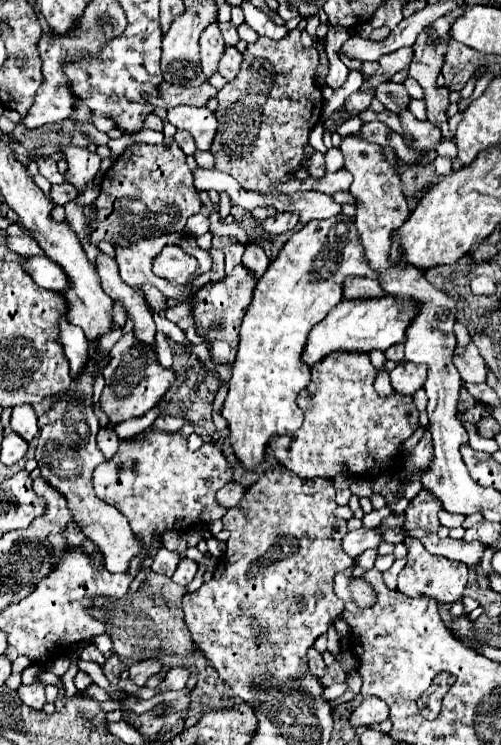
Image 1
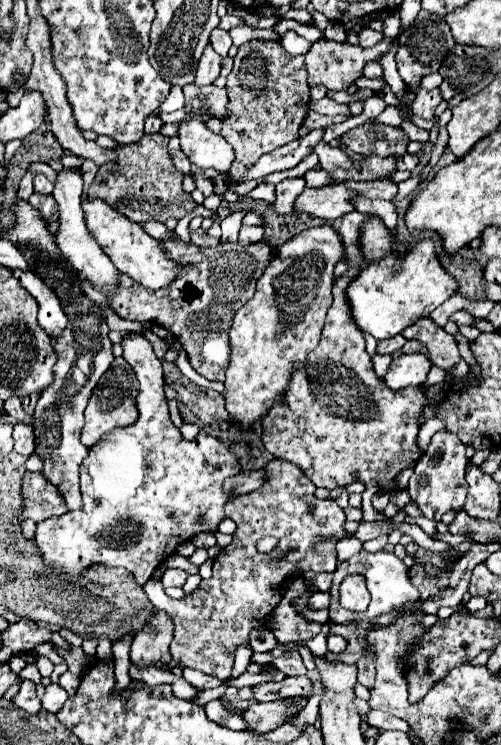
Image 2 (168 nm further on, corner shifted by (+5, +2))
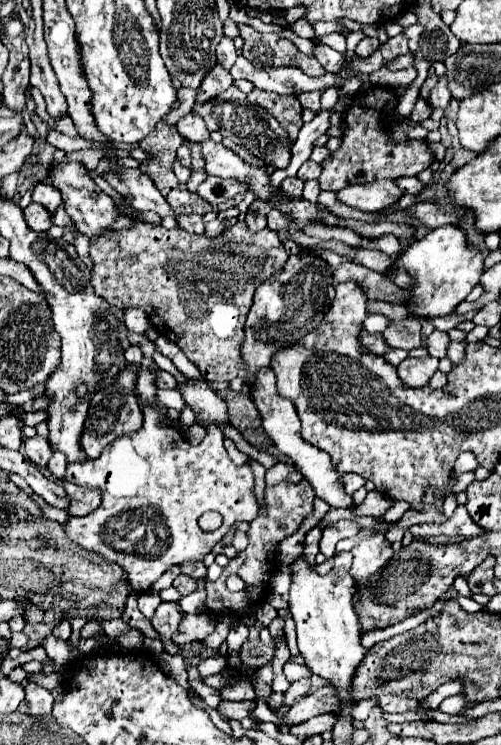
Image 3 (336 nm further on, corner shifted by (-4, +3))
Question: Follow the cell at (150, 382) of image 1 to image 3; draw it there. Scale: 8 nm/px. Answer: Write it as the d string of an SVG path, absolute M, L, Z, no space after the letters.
M136 363L132 365L132 369L124 369L118 375L118 379L114 381L114 387L108 387L106 391L98 391L98 395L92 397L88 417L84 421L82 437L80 437L80 445L86 453L86 459L98 459L102 449L106 445L110 445L114 439L118 439L122 435L128 435L128 433L134 433L142 427L142 411L138 409L136 397L134 397L136 369L138 369Z

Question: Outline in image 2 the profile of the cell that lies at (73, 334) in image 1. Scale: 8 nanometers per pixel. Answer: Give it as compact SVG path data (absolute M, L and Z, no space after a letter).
M13 272L13 276L17 276L19 284L35 296L35 300L39 302L39 324L41 328L51 336L51 338L59 338L61 332L67 328L69 318L67 314L61 310L59 298L57 294L33 272Z

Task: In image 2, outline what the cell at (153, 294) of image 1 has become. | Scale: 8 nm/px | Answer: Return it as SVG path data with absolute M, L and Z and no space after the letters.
M179 238L163 240L165 250L181 264L181 276L169 284L169 288L149 290L129 276L121 276L121 290L109 302L109 306L125 320L157 322L169 328L183 344L191 366L209 380L225 380L225 370L229 366L229 328L233 316L255 292L255 282L263 274L271 260L271 248L261 240L257 244L241 246L219 244L213 248L199 248L195 244L185 244Z

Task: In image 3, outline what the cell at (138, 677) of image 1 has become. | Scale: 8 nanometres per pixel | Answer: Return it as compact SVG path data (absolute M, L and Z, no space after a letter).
M160 603L154 617L152 617L152 627L166 639L170 639L176 629L178 629L178 623L182 619L184 611L178 603Z

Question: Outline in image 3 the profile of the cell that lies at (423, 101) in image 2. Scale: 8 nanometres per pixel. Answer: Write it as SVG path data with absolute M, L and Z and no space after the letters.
M442 75L442 77L438 77L438 83L436 83L436 87L430 91L428 105L430 105L432 109L436 109L436 107L442 107L442 109L446 109L446 107L448 107L448 103L450 103L450 99L452 99L452 95L450 95L450 91L448 91L446 77Z

